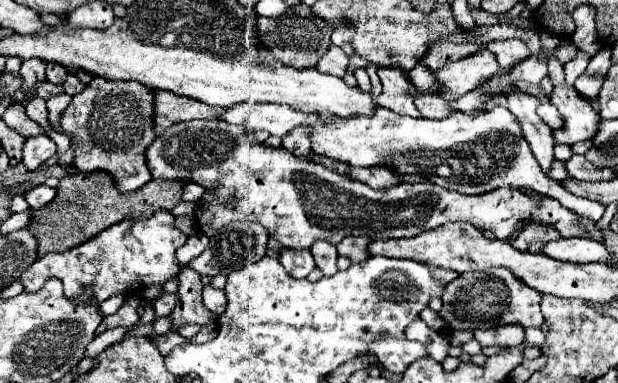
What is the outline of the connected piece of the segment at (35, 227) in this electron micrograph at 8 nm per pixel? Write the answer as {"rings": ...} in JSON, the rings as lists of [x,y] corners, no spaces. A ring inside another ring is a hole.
{"rings":[[[102,171],[94,173],[76,173],[60,179],[56,187],[56,197],[40,209],[30,209],[30,233],[38,241],[38,259],[52,251],[68,251],[84,241],[92,239],[100,231],[108,229],[122,219],[148,219],[158,209],[170,211],[176,203],[180,203],[182,181],[156,181],[152,179],[146,187],[132,191],[130,195],[122,195],[114,183],[110,183],[110,175],[102,175]]]}

